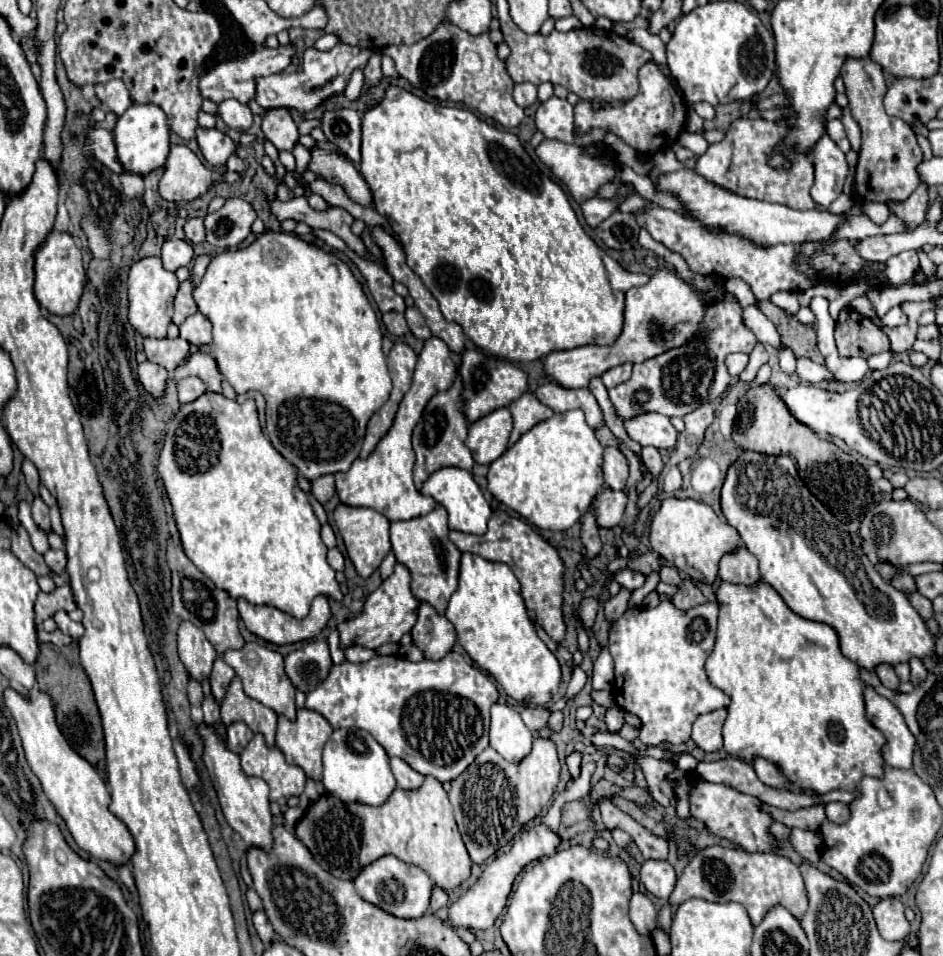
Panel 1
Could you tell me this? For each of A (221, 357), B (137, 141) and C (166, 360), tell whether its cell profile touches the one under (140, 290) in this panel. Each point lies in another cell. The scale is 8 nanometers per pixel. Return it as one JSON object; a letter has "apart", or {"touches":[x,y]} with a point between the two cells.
{"A":"apart","B":"apart","C":{"touches":[155,337]}}

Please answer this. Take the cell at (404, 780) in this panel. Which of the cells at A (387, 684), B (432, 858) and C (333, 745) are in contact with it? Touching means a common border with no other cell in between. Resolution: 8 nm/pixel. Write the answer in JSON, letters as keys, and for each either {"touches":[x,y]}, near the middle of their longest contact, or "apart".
{"A":{"touches":[408,764]},"B":{"touches":[412,788]},"C":{"touches":[391,771]}}

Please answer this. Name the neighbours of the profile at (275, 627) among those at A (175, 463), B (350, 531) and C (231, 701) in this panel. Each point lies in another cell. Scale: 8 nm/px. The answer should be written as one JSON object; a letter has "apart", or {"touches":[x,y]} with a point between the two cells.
{"A":{"touches":[283,610]},"B":"apart","C":"apart"}

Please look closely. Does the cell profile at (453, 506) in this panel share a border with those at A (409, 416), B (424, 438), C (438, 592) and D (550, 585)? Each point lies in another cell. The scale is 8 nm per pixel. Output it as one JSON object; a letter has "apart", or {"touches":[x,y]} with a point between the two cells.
{"A":{"touches":[428,495]},"B":{"touches":[444,466]},"C":{"touches":[447,514]},"D":{"touches":[475,534]}}

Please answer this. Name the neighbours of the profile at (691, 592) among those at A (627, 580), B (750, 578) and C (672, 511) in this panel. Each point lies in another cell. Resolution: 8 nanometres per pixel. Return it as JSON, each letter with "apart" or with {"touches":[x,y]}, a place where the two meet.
{"A":"apart","B":"apart","C":{"touches":[690,578]}}

